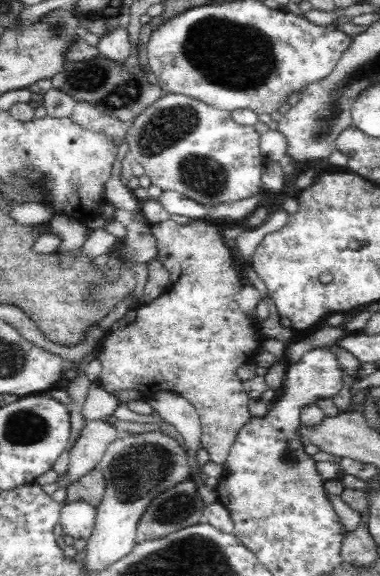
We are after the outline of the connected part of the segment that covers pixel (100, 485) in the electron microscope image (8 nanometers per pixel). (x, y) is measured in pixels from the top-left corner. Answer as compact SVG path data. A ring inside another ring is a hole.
M98 467L92 468L82 478L78 478L76 482L66 486L67 494L65 502L82 499L97 508L105 491L105 483L106 480L101 470Z

